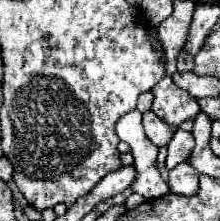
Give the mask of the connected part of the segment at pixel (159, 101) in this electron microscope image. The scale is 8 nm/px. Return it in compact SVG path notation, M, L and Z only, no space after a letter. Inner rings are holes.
M169 76L155 84L153 94L155 94L153 112L171 126L179 126L181 122L199 114L197 100L189 92L175 86Z

